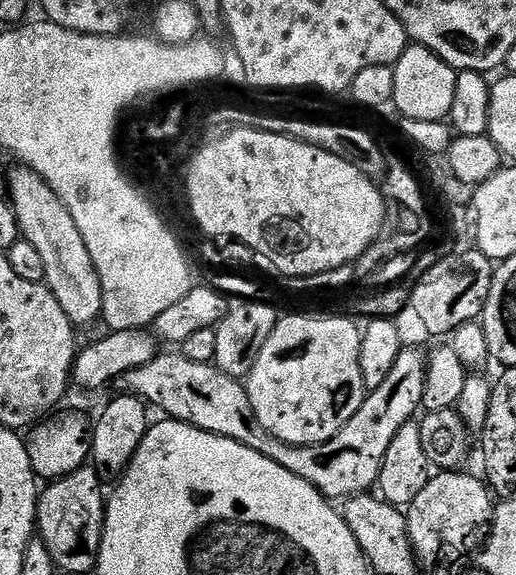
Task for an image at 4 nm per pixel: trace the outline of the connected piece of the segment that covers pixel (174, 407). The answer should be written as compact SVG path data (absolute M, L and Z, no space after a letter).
M401 350L386 381L365 394L358 413L354 413L330 441L309 447L295 447L262 429L254 405L250 405L248 388L241 380L222 373L212 363L190 361L183 353L157 355L150 365L142 365L123 375L118 387L121 392L131 392L153 408L161 407L167 418L238 441L246 445L246 449L270 457L270 461L282 465L282 469L290 469L294 477L302 477L302 481L314 485L329 501L347 501L353 495L371 492L379 484L382 461L386 461L386 449L390 449L394 433L398 433L402 425L413 422L417 418L416 410L421 410L427 368L425 352Z

